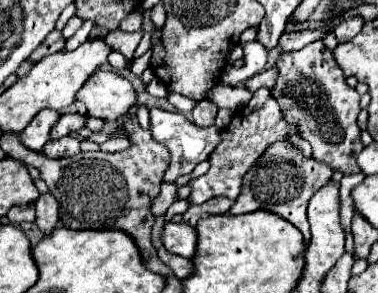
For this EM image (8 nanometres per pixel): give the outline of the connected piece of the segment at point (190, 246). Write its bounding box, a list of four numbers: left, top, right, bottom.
[162,222,198,258]

